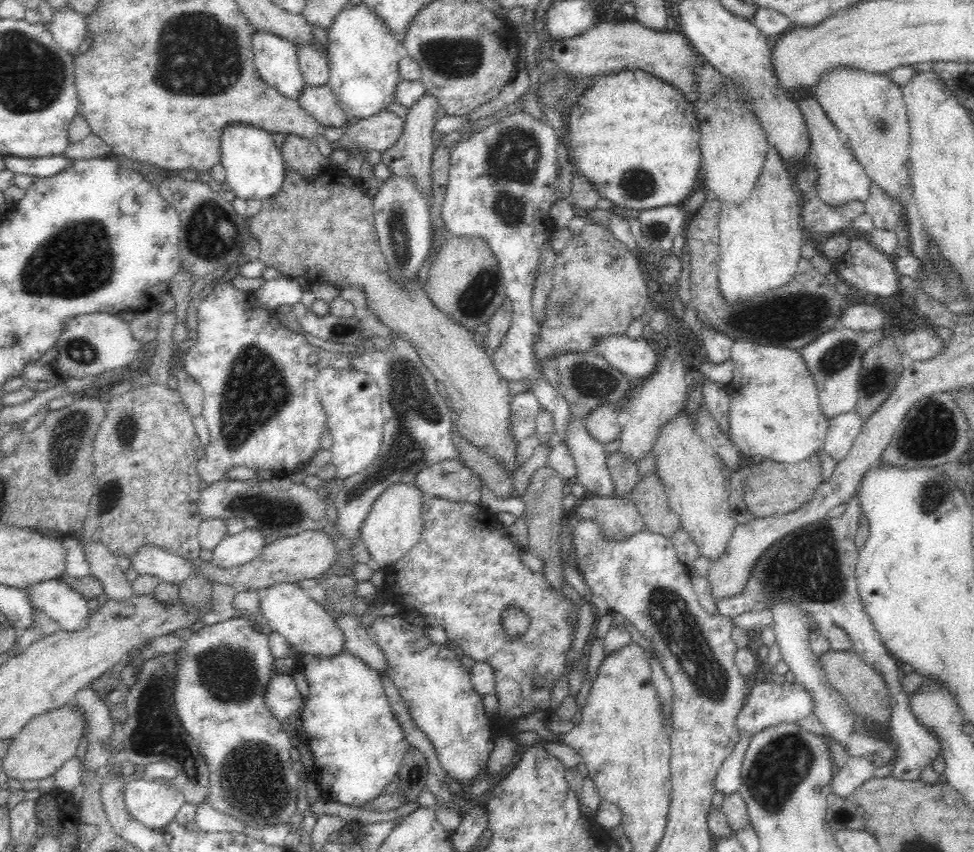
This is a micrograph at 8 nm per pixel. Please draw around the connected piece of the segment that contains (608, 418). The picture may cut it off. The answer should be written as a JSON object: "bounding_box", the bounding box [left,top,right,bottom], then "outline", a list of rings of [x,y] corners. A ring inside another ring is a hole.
{"bounding_box":[582,405,621,445],"outline":[[[607,405],[595,409],[586,419],[582,420],[588,434],[594,440],[606,445],[619,438],[621,426],[618,424],[618,413]]]}

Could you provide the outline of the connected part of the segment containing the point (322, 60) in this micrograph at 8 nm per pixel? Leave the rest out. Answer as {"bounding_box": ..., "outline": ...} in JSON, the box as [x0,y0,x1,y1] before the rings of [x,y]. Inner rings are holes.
{"bounding_box":[296,44,329,86],"outline":[[[312,44],[296,46],[296,54],[300,71],[302,72],[305,84],[308,86],[324,86],[329,79],[329,64],[327,57]]]}

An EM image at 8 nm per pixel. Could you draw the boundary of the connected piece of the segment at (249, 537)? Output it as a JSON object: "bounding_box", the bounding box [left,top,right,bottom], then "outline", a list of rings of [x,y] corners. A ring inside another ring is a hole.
{"bounding_box":[210,528,265,568],"outline":[[[245,528],[242,532],[226,535],[213,549],[210,562],[216,567],[232,568],[256,559],[265,548],[264,535],[258,529]]]}

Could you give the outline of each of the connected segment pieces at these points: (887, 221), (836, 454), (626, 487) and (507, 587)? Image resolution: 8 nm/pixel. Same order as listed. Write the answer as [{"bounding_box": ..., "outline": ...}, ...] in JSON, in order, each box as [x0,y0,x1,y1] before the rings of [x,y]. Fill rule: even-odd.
[{"bounding_box":[865,181,899,231],"outline":[[[871,181],[868,198],[865,200],[865,214],[871,216],[874,227],[894,231],[899,218],[892,198],[878,184]]]},{"bounding_box":[823,411,863,464],"outline":[[[855,411],[838,414],[830,420],[823,450],[838,464],[852,448],[854,439],[860,434],[863,420]]]},{"bounding_box":[606,451,639,498],"outline":[[[619,451],[606,456],[606,464],[610,469],[610,477],[614,483],[614,492],[617,498],[626,498],[634,490],[639,481],[638,467],[636,462],[629,462]]]},{"bounding_box":[382,496,578,721],"outline":[[[427,496],[421,506],[421,517],[423,520],[423,529],[421,537],[414,545],[414,548],[412,548],[410,552],[406,552],[406,554],[402,556],[402,559],[393,562],[385,570],[385,581],[382,588],[387,600],[397,604],[406,615],[416,616],[423,624],[427,623],[429,626],[442,626],[445,630],[448,644],[456,646],[461,650],[461,653],[472,656],[476,661],[490,664],[494,669],[496,679],[495,692],[491,699],[491,704],[502,718],[505,718],[505,720],[517,721],[519,718],[527,716],[528,714],[533,714],[536,709],[545,708],[550,711],[550,693],[556,681],[562,676],[566,664],[566,654],[568,654],[571,648],[572,640],[575,639],[574,634],[578,622],[578,606],[572,603],[572,600],[564,597],[563,593],[558,591],[558,589],[554,589],[554,587],[548,583],[548,579],[546,579],[546,575],[544,575],[542,571],[534,572],[522,563],[522,550],[510,541],[507,534],[502,533],[500,529],[496,528],[496,514],[491,513],[486,507],[462,501],[456,502],[440,497]],[[508,606],[520,608],[520,610],[528,616],[528,620],[530,620],[528,630],[526,630],[522,636],[514,638],[514,640],[508,638],[508,636],[504,634],[504,626],[502,626],[502,612],[504,612]]]}]

